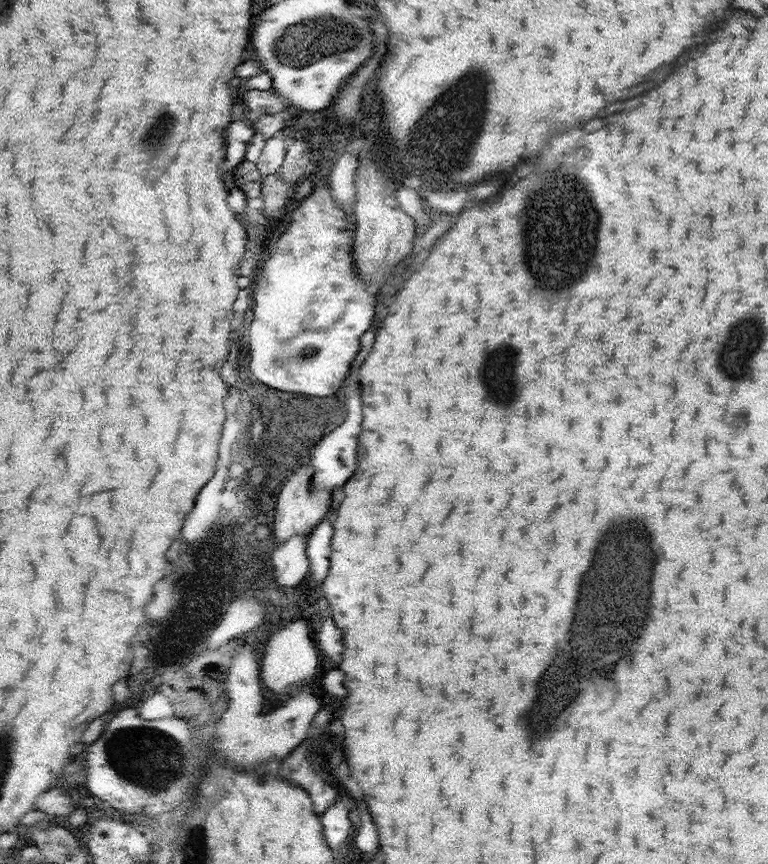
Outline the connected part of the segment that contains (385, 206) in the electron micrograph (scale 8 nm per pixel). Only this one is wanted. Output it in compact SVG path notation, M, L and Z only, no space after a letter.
M365 156L359 160L361 166L355 172L355 206L351 210L355 222L353 234L353 258L355 270L365 284L381 286L385 278L395 270L395 266L411 254L413 238L417 230L415 218L411 218L395 200L395 186L393 182L383 176L379 170L381 164L375 162L375 156Z

